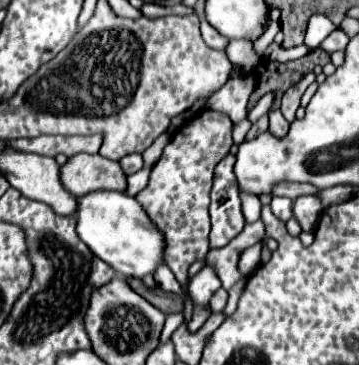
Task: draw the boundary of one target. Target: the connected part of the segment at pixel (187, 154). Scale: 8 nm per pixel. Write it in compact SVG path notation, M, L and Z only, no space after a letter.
M199 111L191 121L187 121L181 129L175 131L171 143L163 149L161 159L153 165L149 183L143 191L137 193L137 201L151 215L153 223L167 237L165 263L173 271L175 279L181 283L187 295L189 267L195 261L205 261L209 251L207 235L211 233L209 221L209 193L213 181L215 165L229 153L231 139L231 119L223 113L215 111Z

